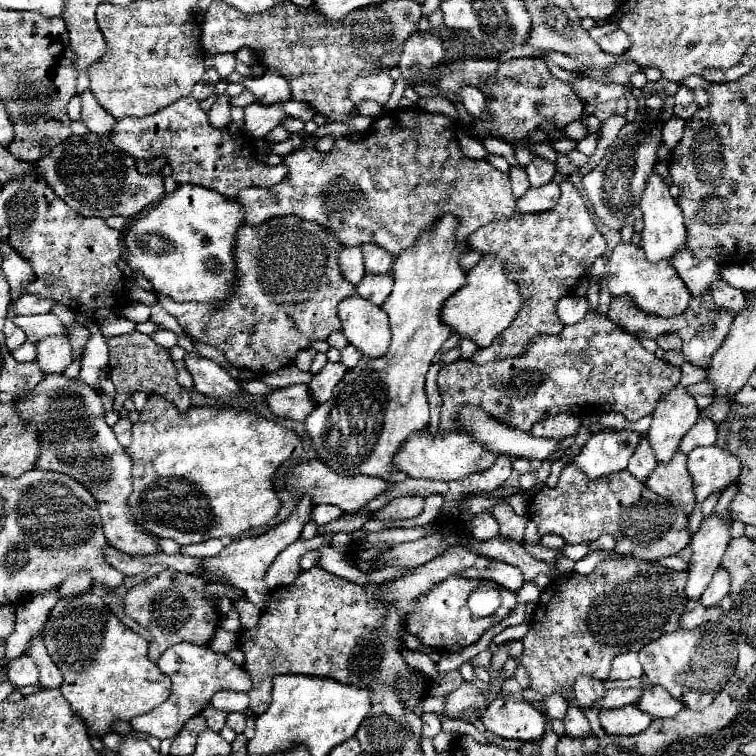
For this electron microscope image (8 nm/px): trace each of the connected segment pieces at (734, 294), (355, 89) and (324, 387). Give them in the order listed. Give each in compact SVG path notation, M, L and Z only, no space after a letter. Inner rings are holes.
M718 277L712 283L710 291L712 291L712 297L714 297L714 301L716 301L718 307L730 309L732 313L738 313L740 309L744 309L744 293L740 289L728 285L722 277Z
M380 71L380 73L372 73L366 77L354 79L350 85L350 99L352 103L372 99L384 105L388 97L392 95L392 89L394 89L394 81L388 75L388 71Z
M326 363L324 369L312 377L308 387L310 387L316 403L324 403L332 397L332 389L344 377L346 371L348 369L342 363Z

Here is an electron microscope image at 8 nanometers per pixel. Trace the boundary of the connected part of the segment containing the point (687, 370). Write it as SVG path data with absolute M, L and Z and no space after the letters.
M686 361L680 369L682 369L682 379L680 379L682 385L692 385L692 383L704 381L704 379L708 377L708 371L704 371L704 369L700 369L700 367L694 367L694 365L690 365L688 361Z

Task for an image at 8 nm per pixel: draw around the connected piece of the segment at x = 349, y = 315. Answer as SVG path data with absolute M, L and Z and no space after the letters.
M360 295L346 297L338 305L338 317L342 321L342 333L364 357L384 357L390 345L388 315Z

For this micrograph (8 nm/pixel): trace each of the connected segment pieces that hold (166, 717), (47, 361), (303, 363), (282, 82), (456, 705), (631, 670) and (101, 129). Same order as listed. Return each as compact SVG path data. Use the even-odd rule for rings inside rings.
M188 643L174 645L172 649L166 649L162 653L162 657L158 659L156 665L164 675L170 677L172 691L162 705L158 705L152 713L134 717L130 721L130 725L134 731L144 733L144 735L152 735L158 739L174 737L188 719L196 717L206 707L206 703L212 699L212 695L218 689L232 689L232 691L250 689L248 675L244 675L242 667L236 665L226 655L212 653L212 649L208 649L206 645L188 645Z
M66 333L44 337L38 345L36 361L44 367L44 373L62 373L72 361L72 345Z
M300 351L298 357L296 357L296 361L294 361L294 365L296 365L300 371L310 371L310 363L312 363L314 355L316 355L314 351Z
M268 69L262 77L242 77L237 71L225 78L229 83L240 82L248 91L254 93L256 103L260 105L270 105L276 101L290 101L290 87L286 79L274 71Z
M464 683L458 691L450 693L448 699L446 699L446 709L444 713L450 715L450 717L456 717L460 715L464 709L468 709L470 705L474 707L480 707L484 711L484 695L472 685L472 683Z
M624 653L612 661L612 671L608 675L610 679L632 679L642 677L642 667L638 663L636 653Z
M92 91L80 93L80 101L82 101L82 115L80 115L80 119L86 123L86 127L92 133L98 133L98 135L106 137L106 133L110 133L110 129L114 125L112 115L96 101Z

